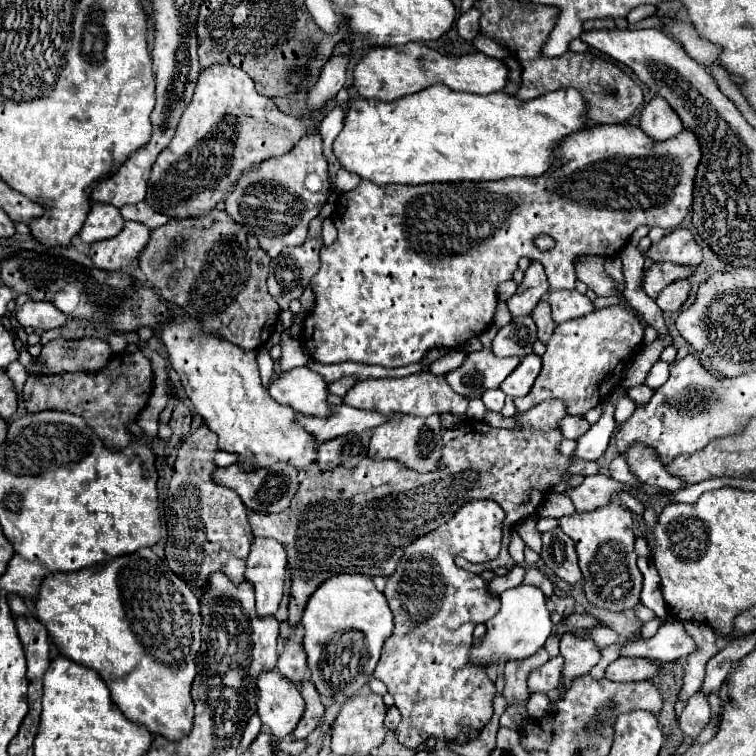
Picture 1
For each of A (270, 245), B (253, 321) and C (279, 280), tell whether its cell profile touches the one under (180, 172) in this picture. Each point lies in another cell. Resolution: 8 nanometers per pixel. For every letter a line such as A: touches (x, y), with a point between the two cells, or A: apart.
A: touches (266, 160)
B: touches (196, 216)
C: apart

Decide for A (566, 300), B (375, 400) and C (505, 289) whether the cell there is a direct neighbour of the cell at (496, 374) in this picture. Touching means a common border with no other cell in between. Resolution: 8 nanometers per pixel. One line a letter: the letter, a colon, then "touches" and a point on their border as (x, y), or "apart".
A: apart
B: touches (453, 389)
C: apart

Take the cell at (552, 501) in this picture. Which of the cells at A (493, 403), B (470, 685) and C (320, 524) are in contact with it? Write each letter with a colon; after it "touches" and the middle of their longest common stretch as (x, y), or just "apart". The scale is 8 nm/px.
A: apart
B: apart
C: touches (541, 502)

